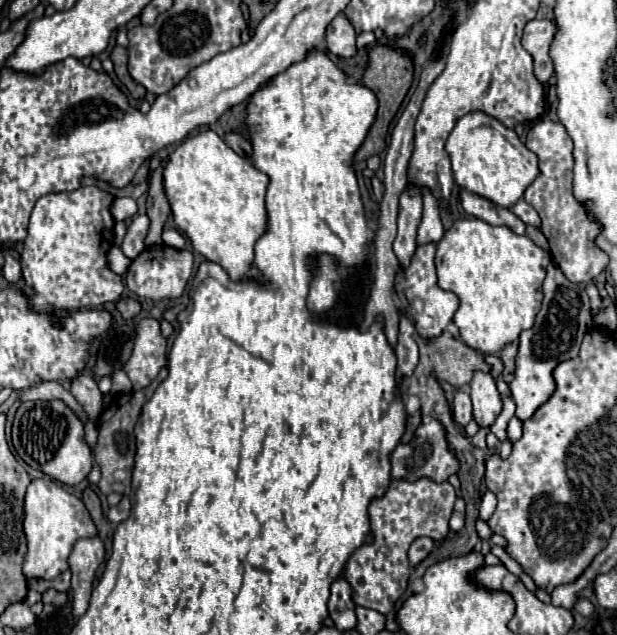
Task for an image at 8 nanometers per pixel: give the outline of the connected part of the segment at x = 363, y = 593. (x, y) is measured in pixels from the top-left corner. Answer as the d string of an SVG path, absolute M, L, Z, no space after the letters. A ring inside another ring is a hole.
M421 477L417 481L405 481L405 479L393 479L385 497L375 499L369 507L371 515L371 533L375 541L371 545L359 547L347 561L343 577L353 589L353 603L361 607L375 609L379 613L389 613L397 599L407 589L409 579L409 561L407 561L407 549L409 545L421 537L431 535L433 539L443 539L443 535L449 533L449 517L455 503L455 489L449 481L435 483L433 479ZM445 519L443 535L441 521Z

